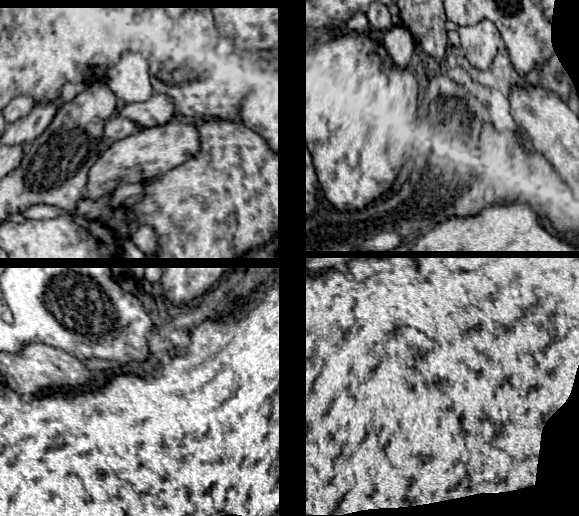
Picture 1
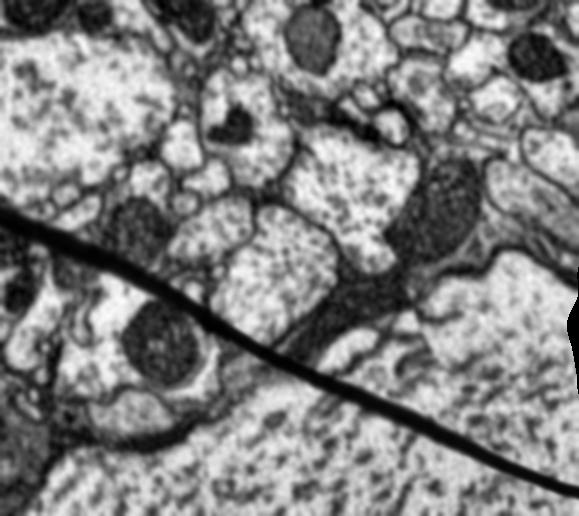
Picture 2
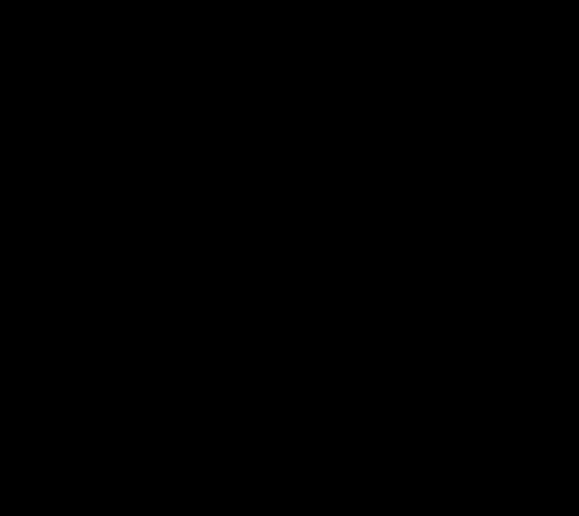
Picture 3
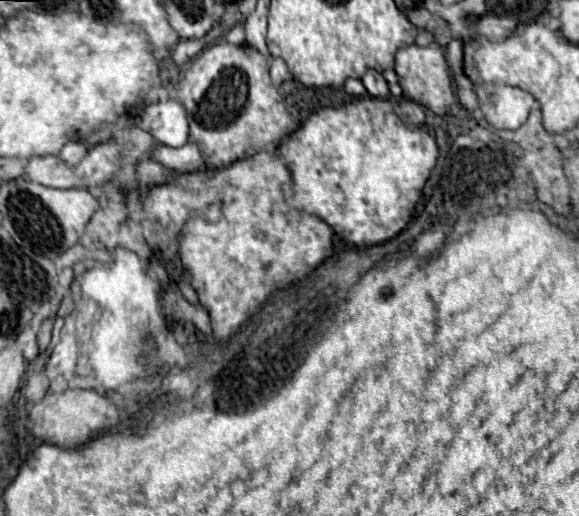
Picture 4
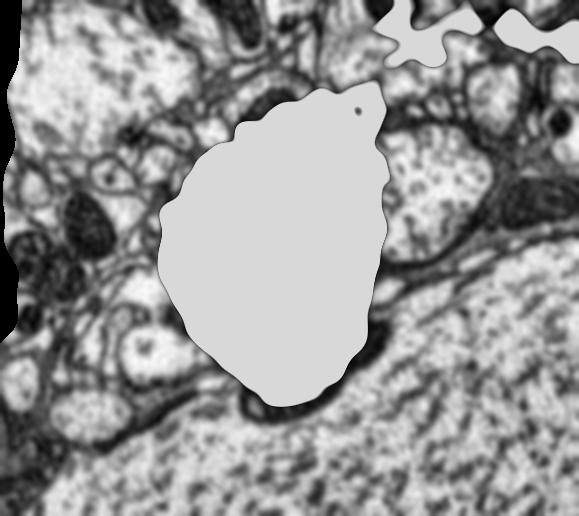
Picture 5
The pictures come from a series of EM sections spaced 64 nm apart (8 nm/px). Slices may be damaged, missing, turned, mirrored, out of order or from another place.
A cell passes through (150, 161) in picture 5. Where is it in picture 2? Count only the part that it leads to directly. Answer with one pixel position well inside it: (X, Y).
(75, 218)

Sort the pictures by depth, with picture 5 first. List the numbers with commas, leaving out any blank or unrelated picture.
5, 4, 1, 2

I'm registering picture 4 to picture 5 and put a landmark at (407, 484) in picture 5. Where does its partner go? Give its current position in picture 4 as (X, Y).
(366, 469)

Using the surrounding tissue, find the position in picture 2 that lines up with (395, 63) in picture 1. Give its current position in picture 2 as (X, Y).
(391, 142)

